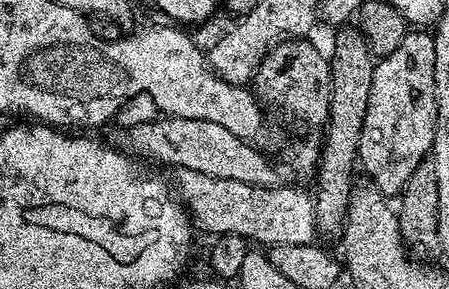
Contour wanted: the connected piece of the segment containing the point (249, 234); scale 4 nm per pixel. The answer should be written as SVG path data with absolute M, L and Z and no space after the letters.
M178 168L174 174L172 184L176 195L184 205L195 229L203 228L206 232L214 232L215 237L234 233L258 246L300 246L315 243L318 223L314 198L309 191L284 186L250 185L248 182L210 177L197 170L184 168Z

